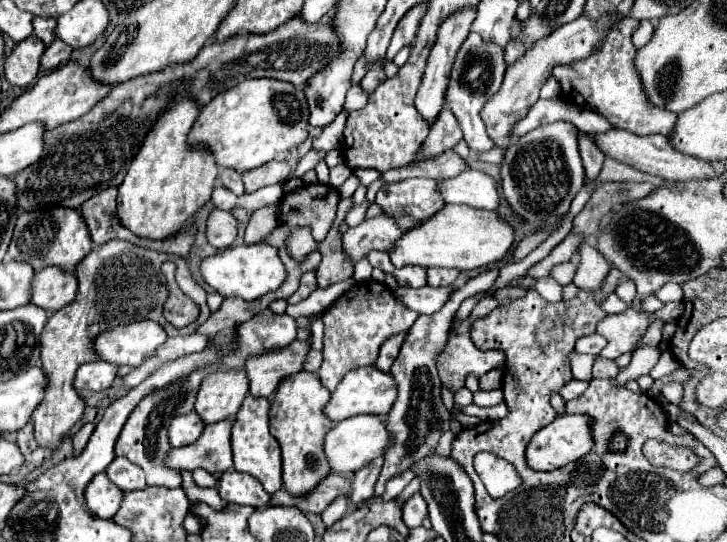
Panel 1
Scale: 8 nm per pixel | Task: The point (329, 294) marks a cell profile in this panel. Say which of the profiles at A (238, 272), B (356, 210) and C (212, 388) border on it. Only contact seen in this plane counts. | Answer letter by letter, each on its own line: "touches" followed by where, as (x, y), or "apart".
A: apart
B: apart
C: apart

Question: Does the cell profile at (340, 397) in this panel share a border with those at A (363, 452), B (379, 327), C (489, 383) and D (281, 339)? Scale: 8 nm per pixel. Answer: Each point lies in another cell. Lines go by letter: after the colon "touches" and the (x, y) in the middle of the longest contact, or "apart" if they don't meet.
A: touches (359, 414)
B: touches (350, 371)
C: apart
D: apart

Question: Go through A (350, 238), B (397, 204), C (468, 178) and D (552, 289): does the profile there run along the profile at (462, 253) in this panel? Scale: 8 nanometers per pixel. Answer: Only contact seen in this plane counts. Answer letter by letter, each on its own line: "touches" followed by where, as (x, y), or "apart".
A: touches (396, 243)
B: touches (425, 220)
C: touches (471, 206)
D: apart

